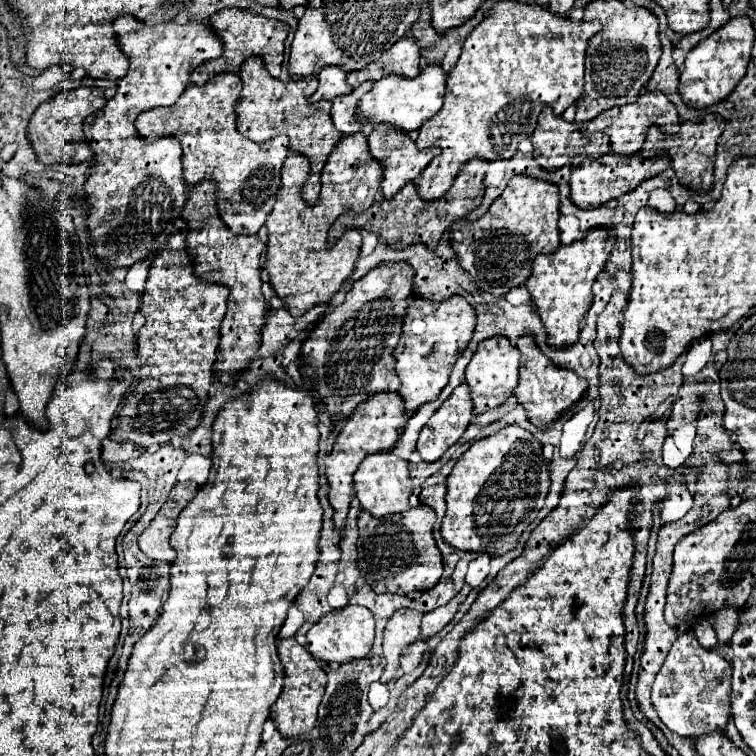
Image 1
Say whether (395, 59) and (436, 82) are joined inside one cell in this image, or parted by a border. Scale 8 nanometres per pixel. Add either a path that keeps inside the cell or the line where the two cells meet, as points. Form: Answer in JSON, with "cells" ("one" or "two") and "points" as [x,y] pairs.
{"cells":"two","points":[[374,81],[378,81],[386,74],[391,73],[413,78],[420,73],[421,69]]}

